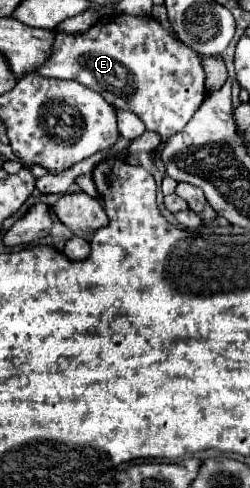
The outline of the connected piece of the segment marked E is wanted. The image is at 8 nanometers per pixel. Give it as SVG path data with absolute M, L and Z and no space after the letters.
M104 16L84 32L68 34L56 30L48 60L32 72L60 80L78 80L80 84L104 96L104 100L108 100L108 104L112 104L114 108L132 110L144 122L146 130L160 134L162 144L192 120L194 112L200 108L206 96L204 70L198 54L176 40L172 34L168 34L152 16Z

